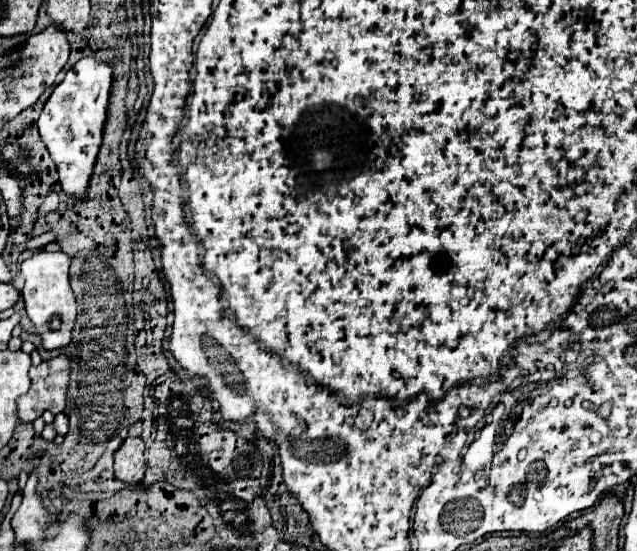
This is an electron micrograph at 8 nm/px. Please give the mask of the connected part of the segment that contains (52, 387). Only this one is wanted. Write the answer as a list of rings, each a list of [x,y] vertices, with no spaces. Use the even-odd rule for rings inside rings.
[[[65,355],[31,365],[31,389],[17,401],[17,419],[23,423],[33,423],[43,415],[43,411],[51,411],[53,415],[63,413],[69,389],[69,373],[71,359]]]

